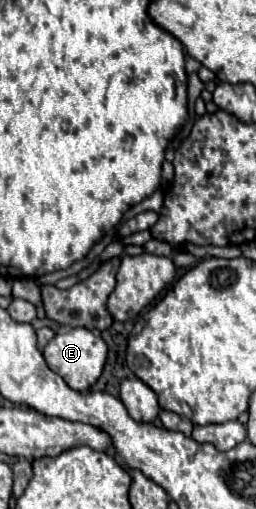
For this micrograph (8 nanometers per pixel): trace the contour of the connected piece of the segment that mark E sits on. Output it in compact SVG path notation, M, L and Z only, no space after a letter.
M74 327L74 329L68 329L64 333L58 333L46 345L46 349L42 353L44 353L44 359L46 359L48 367L54 369L54 373L58 373L72 389L88 391L98 381L98 377L104 369L108 347L106 347L102 337L96 337L86 327Z

